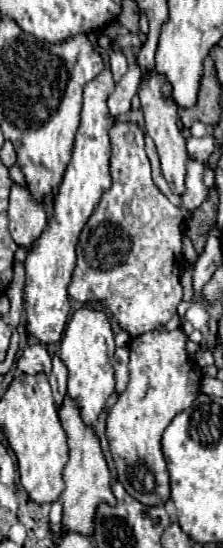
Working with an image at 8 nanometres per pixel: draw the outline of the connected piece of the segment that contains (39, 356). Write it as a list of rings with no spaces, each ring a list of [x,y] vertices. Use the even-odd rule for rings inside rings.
[[[34,343],[34,345],[28,345],[20,359],[16,361],[16,367],[22,371],[22,373],[28,373],[28,375],[36,375],[36,373],[50,373],[52,371],[52,361],[50,361],[50,355],[46,351],[44,345],[40,343]]]

